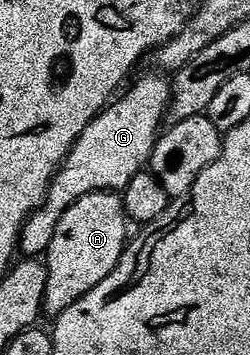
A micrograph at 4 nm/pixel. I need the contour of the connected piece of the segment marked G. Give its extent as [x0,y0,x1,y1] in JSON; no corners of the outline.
[21,75,171,256]

